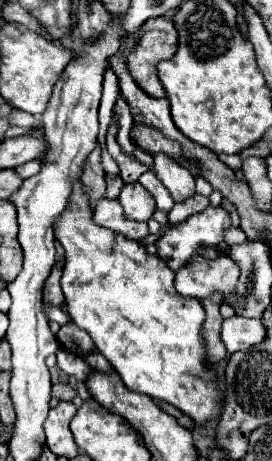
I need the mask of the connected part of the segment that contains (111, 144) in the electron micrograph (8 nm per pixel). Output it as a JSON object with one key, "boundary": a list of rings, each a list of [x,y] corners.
{"boundary":[[[111,122],[109,132],[107,132],[107,150],[109,150],[109,154],[115,158],[115,162],[119,164],[119,168],[121,168],[121,174],[119,174],[119,176],[123,178],[123,182],[125,182],[125,184],[133,184],[133,182],[139,180],[139,176],[141,176],[143,172],[147,172],[147,166],[141,164],[141,162],[135,160],[135,158],[125,156],[125,154],[121,152],[119,144],[115,142],[115,132],[117,132],[117,126],[115,126],[115,122]]]}

